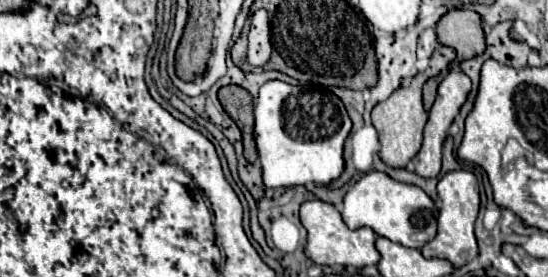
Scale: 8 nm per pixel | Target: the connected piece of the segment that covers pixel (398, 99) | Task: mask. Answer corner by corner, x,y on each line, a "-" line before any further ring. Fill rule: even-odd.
437,47
433,57
431,57
431,67
419,75
415,75
409,83
409,87
401,87
399,91
395,91
395,95
391,95
389,99
385,99
383,103
377,103
371,119
373,119
373,127
379,133
379,143
381,143
381,159
383,163
387,163
389,167
401,169
407,167
407,163
417,155
417,151
421,149
421,141
423,141
423,127
427,123
427,113
423,109
423,101
421,101
421,87
423,83
433,77
439,75
441,71
449,69
449,63
455,59
455,49
451,47

